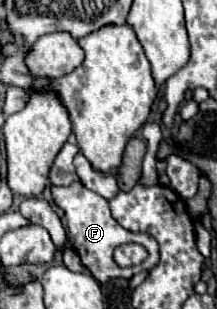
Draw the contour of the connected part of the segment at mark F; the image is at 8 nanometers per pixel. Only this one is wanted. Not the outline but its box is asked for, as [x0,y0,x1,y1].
[52,181,158,281]

